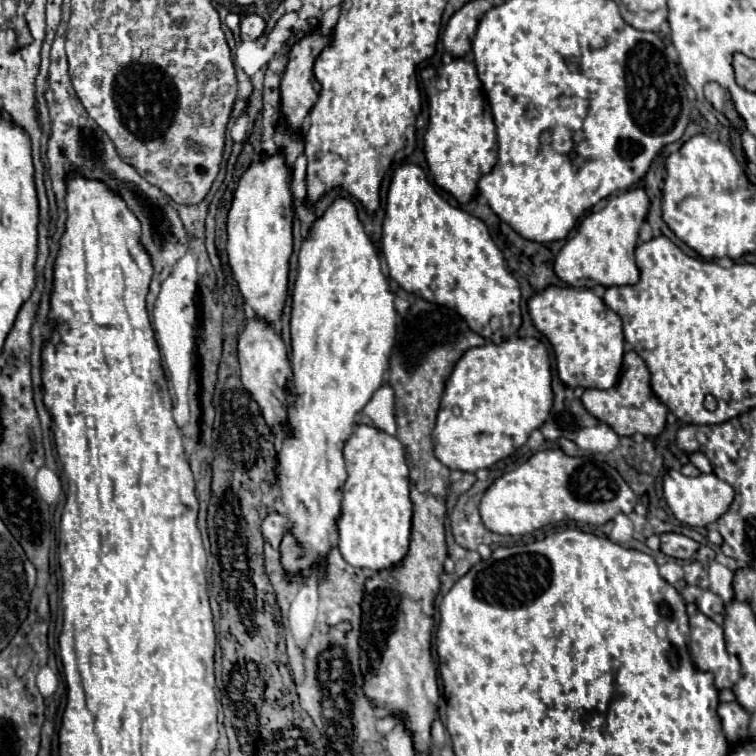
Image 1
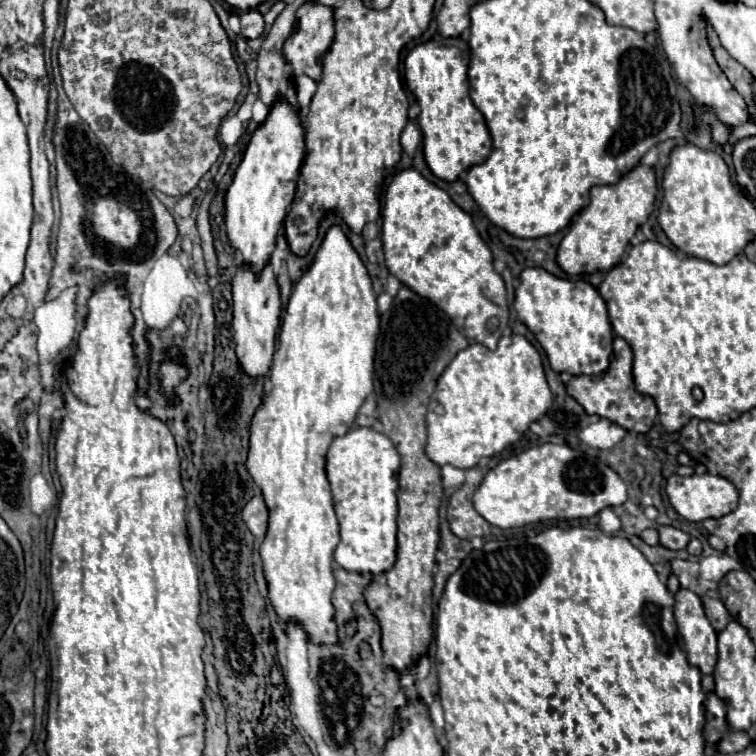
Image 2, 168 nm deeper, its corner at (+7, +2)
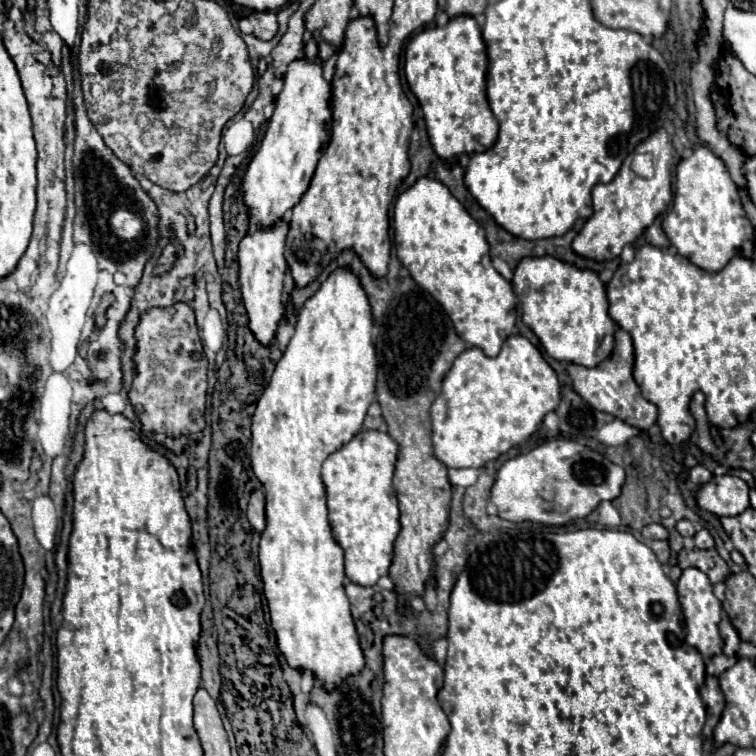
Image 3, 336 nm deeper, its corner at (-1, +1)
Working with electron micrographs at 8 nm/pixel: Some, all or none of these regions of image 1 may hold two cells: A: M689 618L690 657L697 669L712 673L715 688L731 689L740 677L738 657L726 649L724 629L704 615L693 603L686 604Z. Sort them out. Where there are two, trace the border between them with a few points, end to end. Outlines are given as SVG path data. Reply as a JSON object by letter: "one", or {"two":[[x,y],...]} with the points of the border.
{"A":"one"}

